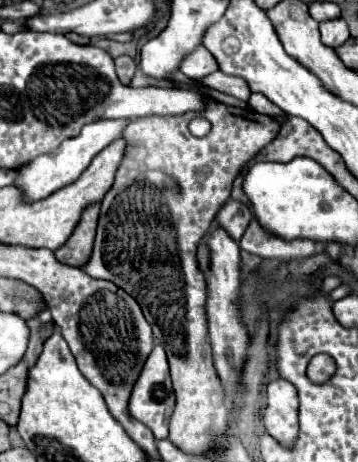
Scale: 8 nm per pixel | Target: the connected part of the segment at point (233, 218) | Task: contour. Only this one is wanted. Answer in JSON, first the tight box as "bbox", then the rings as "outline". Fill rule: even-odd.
{"bbox":[217,200,251,242],"outline":[[[229,200],[217,212],[217,226],[227,230],[239,242],[243,232],[245,232],[245,228],[249,226],[249,220],[251,220],[249,216],[251,216],[249,210],[241,202]]]}

